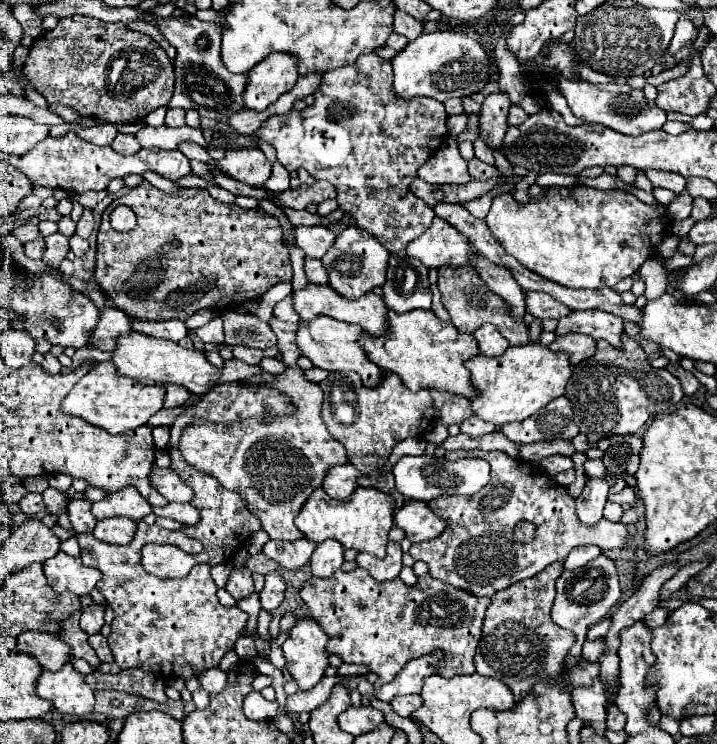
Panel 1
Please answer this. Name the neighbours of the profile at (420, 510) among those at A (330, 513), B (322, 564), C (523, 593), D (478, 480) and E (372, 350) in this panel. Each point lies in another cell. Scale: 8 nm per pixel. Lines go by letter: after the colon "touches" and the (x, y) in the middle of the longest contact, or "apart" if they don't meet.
A: touches (393, 516)
B: apart
C: apart
D: touches (416, 499)
E: apart

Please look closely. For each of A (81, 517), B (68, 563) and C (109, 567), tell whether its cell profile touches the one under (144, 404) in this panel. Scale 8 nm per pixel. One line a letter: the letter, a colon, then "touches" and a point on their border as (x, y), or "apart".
A: apart
B: apart
C: apart

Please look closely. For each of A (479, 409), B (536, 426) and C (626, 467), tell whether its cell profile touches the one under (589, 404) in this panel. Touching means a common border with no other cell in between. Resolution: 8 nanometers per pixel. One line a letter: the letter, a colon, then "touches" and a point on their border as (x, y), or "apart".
A: touches (567, 380)
B: touches (572, 413)
C: touches (616, 435)

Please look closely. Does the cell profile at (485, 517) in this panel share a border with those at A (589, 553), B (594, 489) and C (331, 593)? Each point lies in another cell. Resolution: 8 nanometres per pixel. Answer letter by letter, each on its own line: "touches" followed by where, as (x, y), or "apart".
A: touches (583, 545)
B: touches (579, 518)
C: touches (457, 587)

